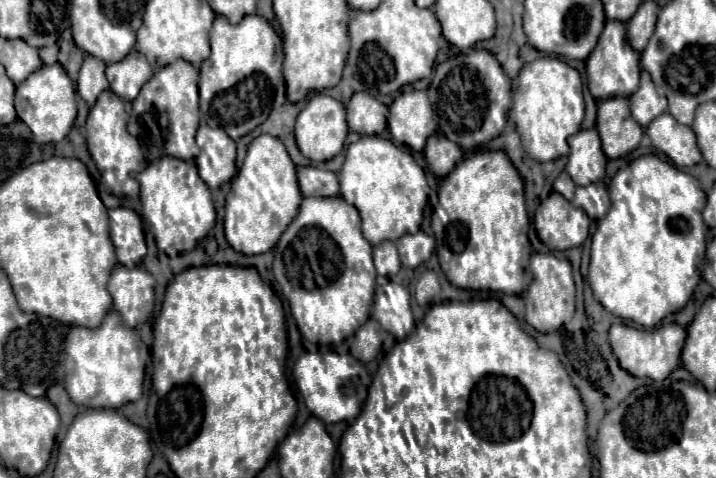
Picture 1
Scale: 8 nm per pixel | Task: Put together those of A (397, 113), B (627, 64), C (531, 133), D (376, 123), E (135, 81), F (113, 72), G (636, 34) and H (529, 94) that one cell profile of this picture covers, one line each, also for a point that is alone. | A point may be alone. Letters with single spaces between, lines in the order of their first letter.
A
B
C H
D
E F
G

